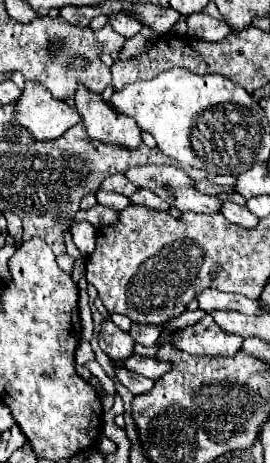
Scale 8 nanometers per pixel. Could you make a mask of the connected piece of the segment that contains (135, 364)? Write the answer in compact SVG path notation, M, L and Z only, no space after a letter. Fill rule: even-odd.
M130 356L128 360L124 360L124 364L116 364L112 360L112 366L118 368L118 366L124 366L126 370L130 372L136 372L140 376L148 376L148 378L160 378L164 372L170 370L170 364L166 362L158 362L154 358L142 358L142 356Z

